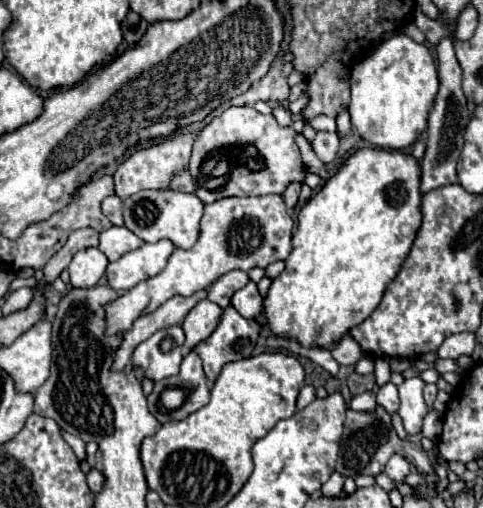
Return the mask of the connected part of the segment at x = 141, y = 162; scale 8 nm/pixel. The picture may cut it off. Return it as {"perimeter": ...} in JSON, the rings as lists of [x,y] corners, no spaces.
{"perimeter":[[[183,134],[183,136],[173,136],[161,144],[155,144],[151,148],[139,148],[135,150],[127,160],[123,160],[115,172],[115,194],[119,198],[127,198],[135,192],[141,192],[145,188],[153,188],[153,190],[165,190],[169,188],[171,178],[185,170],[189,164],[189,156],[191,156],[191,146],[193,146],[195,136],[193,134]]]}

